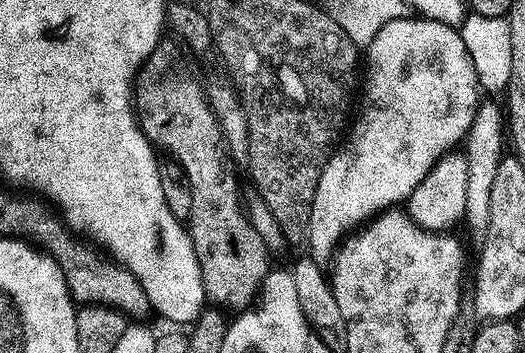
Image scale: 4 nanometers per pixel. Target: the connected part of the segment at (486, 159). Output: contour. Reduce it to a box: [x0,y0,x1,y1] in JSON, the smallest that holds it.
[463,100,507,238]

